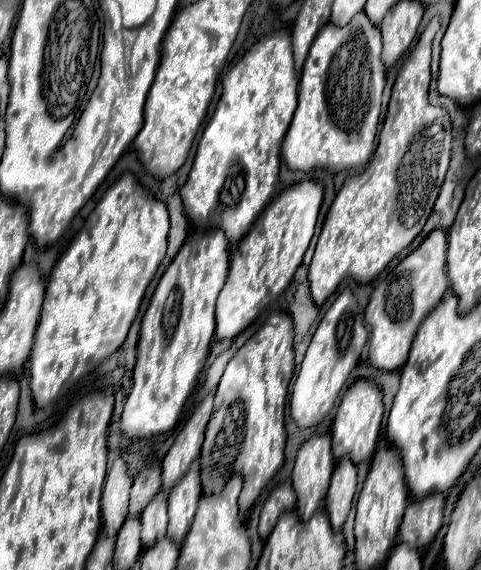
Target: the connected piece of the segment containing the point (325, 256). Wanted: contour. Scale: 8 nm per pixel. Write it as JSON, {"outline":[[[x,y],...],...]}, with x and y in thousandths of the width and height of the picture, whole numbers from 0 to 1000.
{"outline":[[[900,32],[825,130],[775,281],[755,305],[717,316],[680,372],[642,467],[642,505],[659,537],[701,509],[713,484],[734,484],[751,495],[788,484],[879,404],[900,368],[938,274],[933,200],[925,189],[892,182],[888,172],[896,144],[896,74],[909,53],[913,35]]]}

